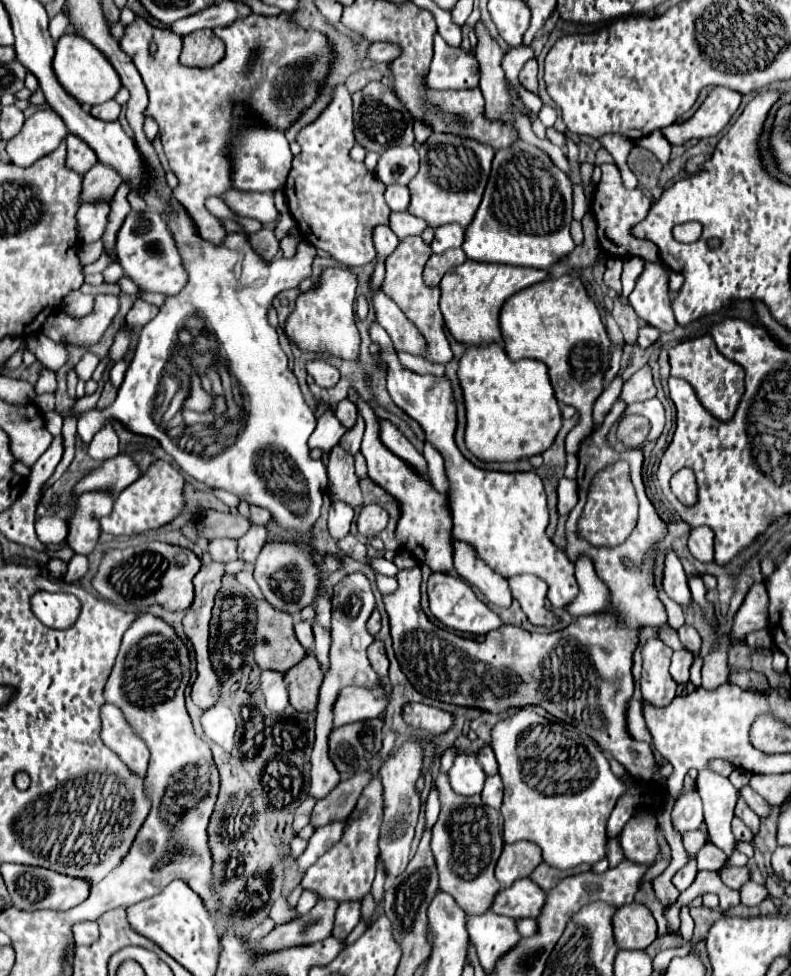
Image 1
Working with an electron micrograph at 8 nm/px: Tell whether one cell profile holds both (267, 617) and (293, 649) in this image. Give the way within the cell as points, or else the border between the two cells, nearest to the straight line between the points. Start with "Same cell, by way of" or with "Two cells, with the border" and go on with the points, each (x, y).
Same cell, by way of (277, 634)

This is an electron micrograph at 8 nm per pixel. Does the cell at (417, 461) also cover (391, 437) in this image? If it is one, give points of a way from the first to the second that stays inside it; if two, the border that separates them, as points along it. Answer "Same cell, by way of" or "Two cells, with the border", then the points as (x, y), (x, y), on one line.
Same cell, by way of (404, 451)

